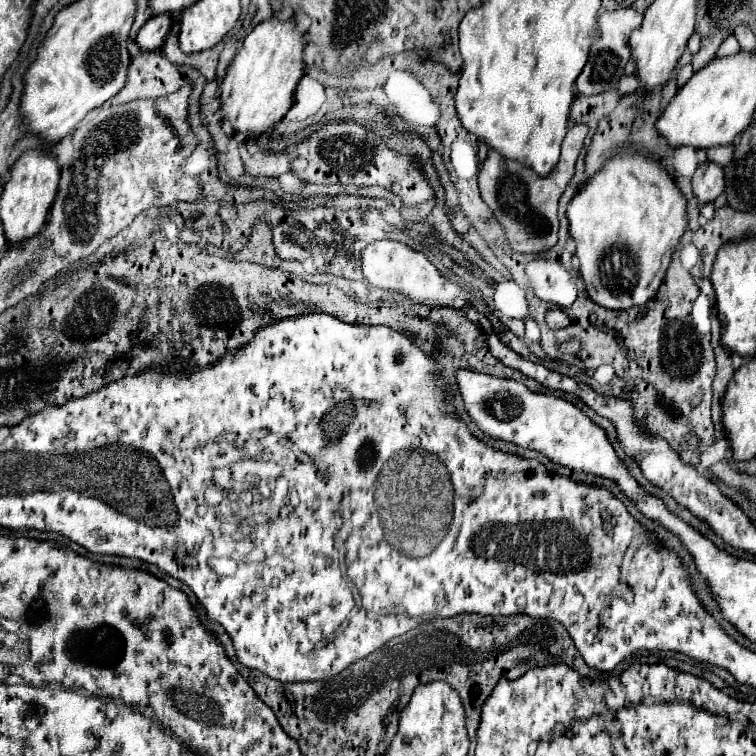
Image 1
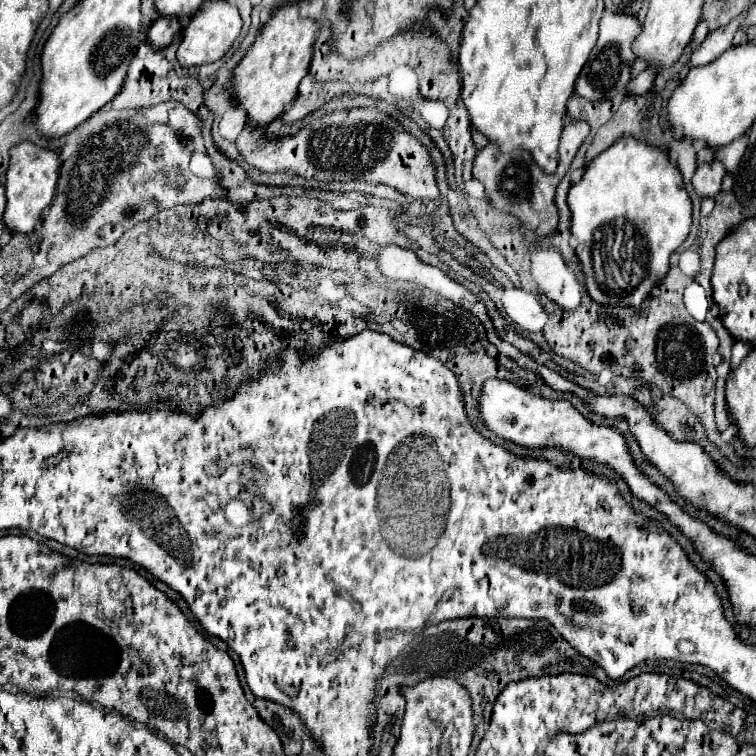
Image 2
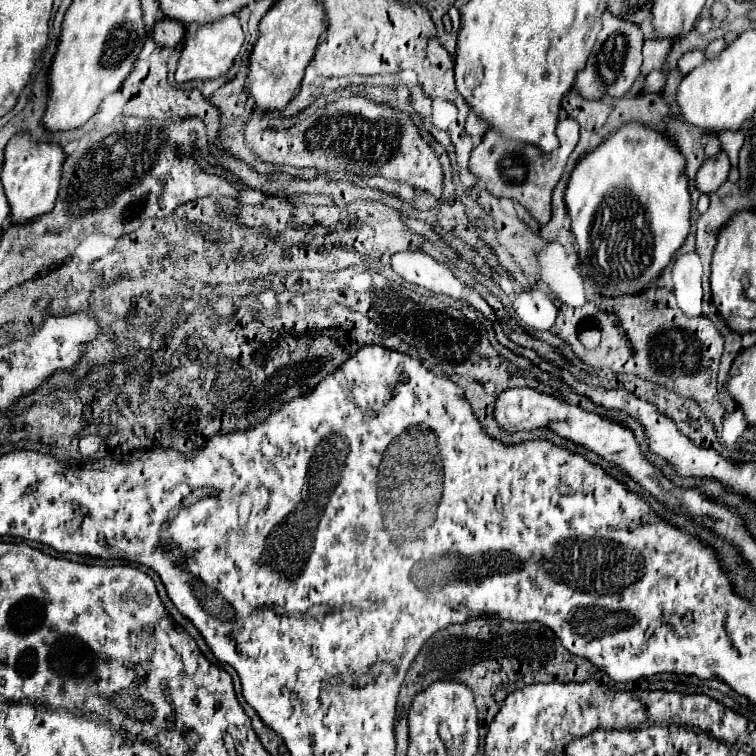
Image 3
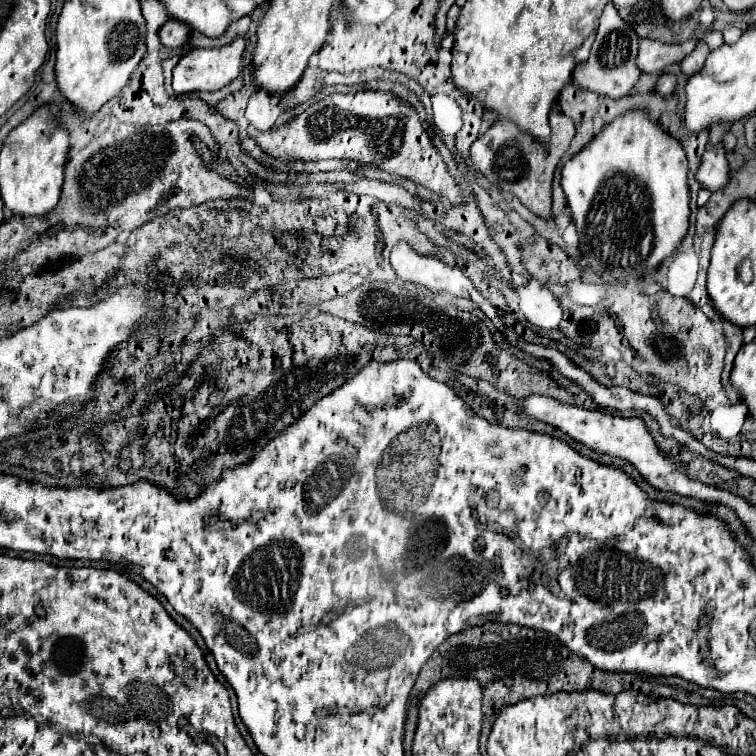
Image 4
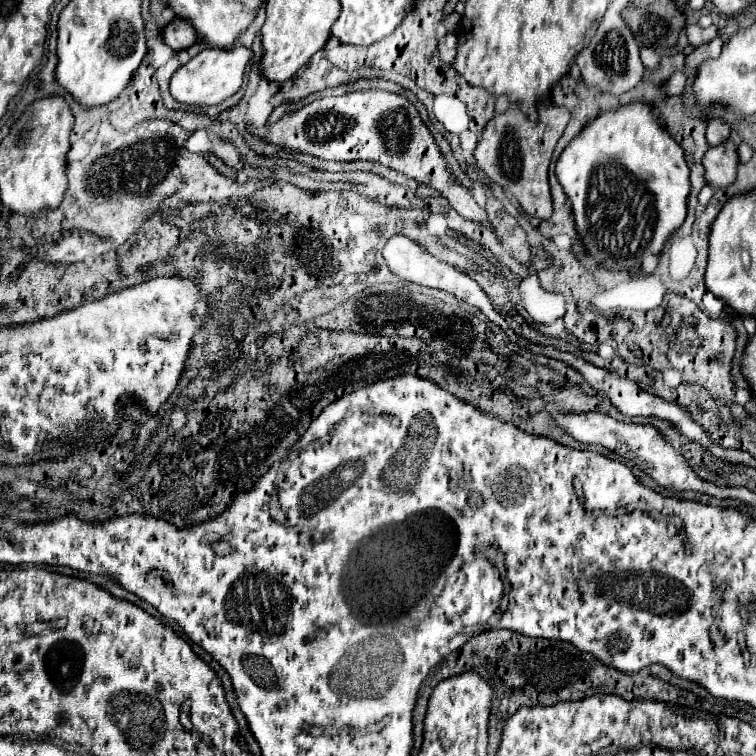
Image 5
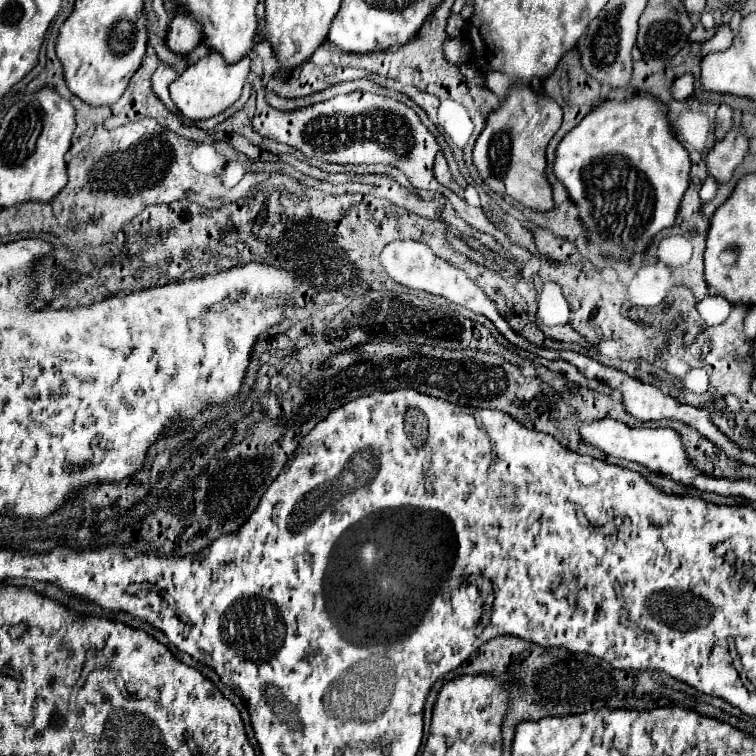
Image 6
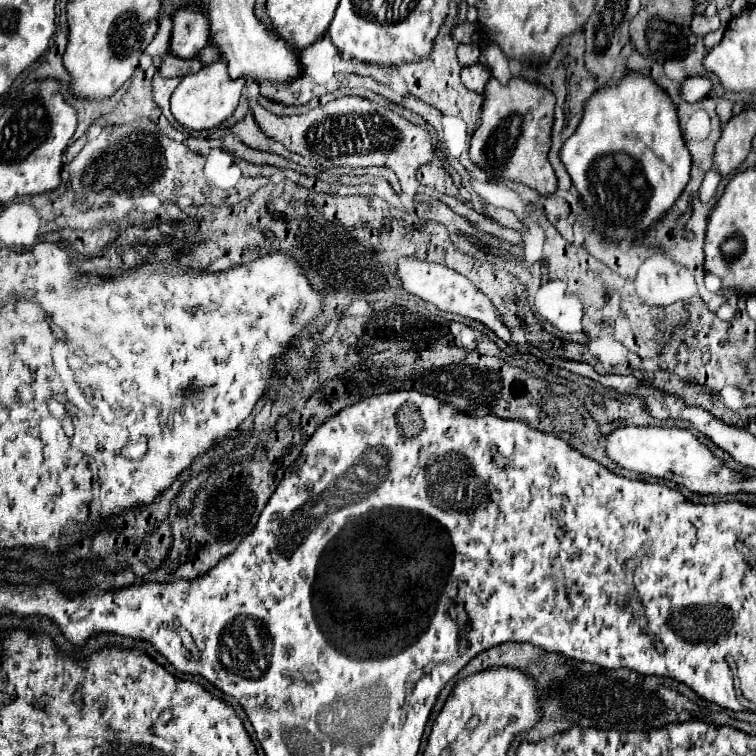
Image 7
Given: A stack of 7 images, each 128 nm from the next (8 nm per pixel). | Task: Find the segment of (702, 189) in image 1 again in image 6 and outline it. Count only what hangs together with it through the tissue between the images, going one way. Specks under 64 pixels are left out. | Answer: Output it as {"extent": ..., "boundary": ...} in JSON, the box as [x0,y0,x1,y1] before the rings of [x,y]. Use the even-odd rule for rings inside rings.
{"extent":[706,130,748,184],"boundary":[[[730,130],[724,140],[716,142],[714,148],[706,156],[706,168],[712,178],[716,178],[718,184],[726,184],[734,168],[742,164],[744,156],[748,154],[748,138],[742,130]]]}

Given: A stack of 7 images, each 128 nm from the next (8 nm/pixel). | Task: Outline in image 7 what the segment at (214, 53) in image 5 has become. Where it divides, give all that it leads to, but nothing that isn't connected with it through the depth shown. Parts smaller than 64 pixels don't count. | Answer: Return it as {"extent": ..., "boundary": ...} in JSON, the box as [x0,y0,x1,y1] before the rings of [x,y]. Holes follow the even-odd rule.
{"extent":[170,60,246,130],"boundary":[[[216,60],[216,62],[208,64],[208,66],[204,66],[200,72],[188,74],[188,76],[182,78],[182,82],[172,92],[172,98],[170,98],[172,114],[188,130],[214,128],[236,110],[242,88],[244,88],[244,82],[246,82],[244,76],[240,76],[240,80],[230,80],[228,70],[226,70],[226,62]]]}

